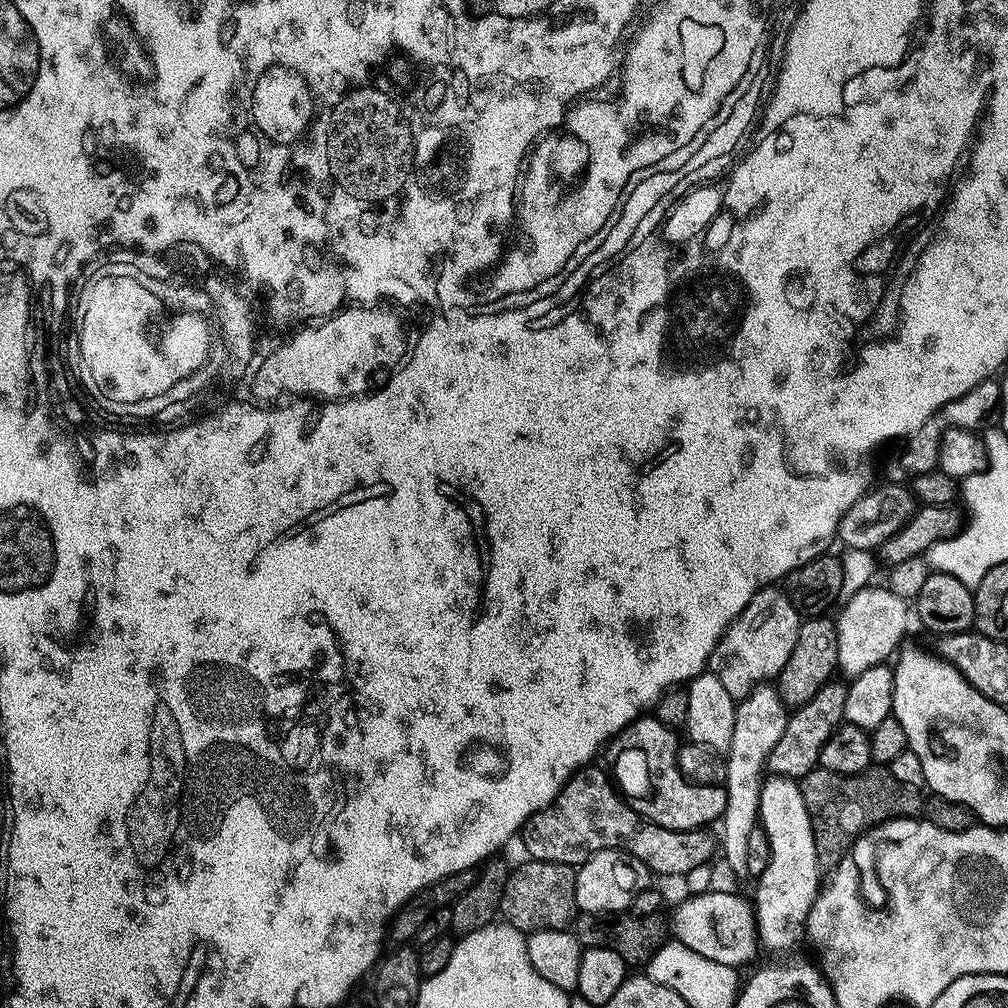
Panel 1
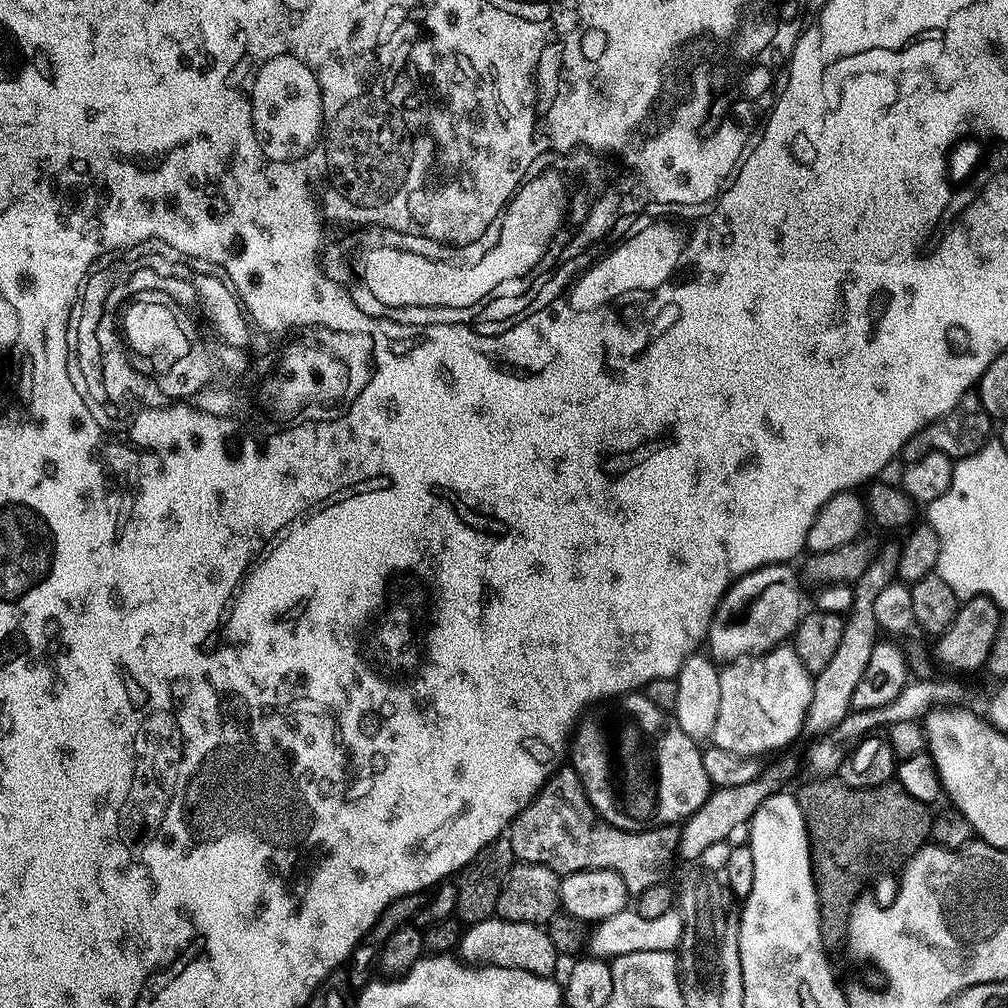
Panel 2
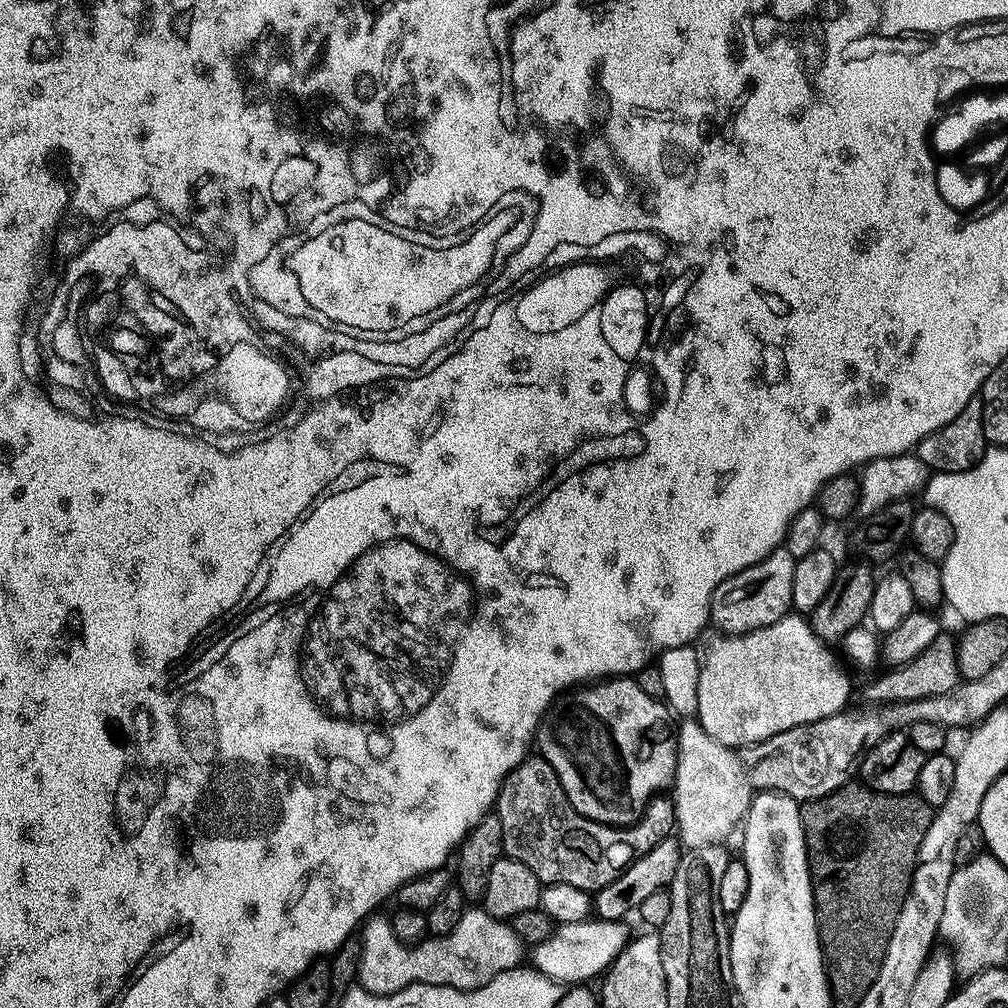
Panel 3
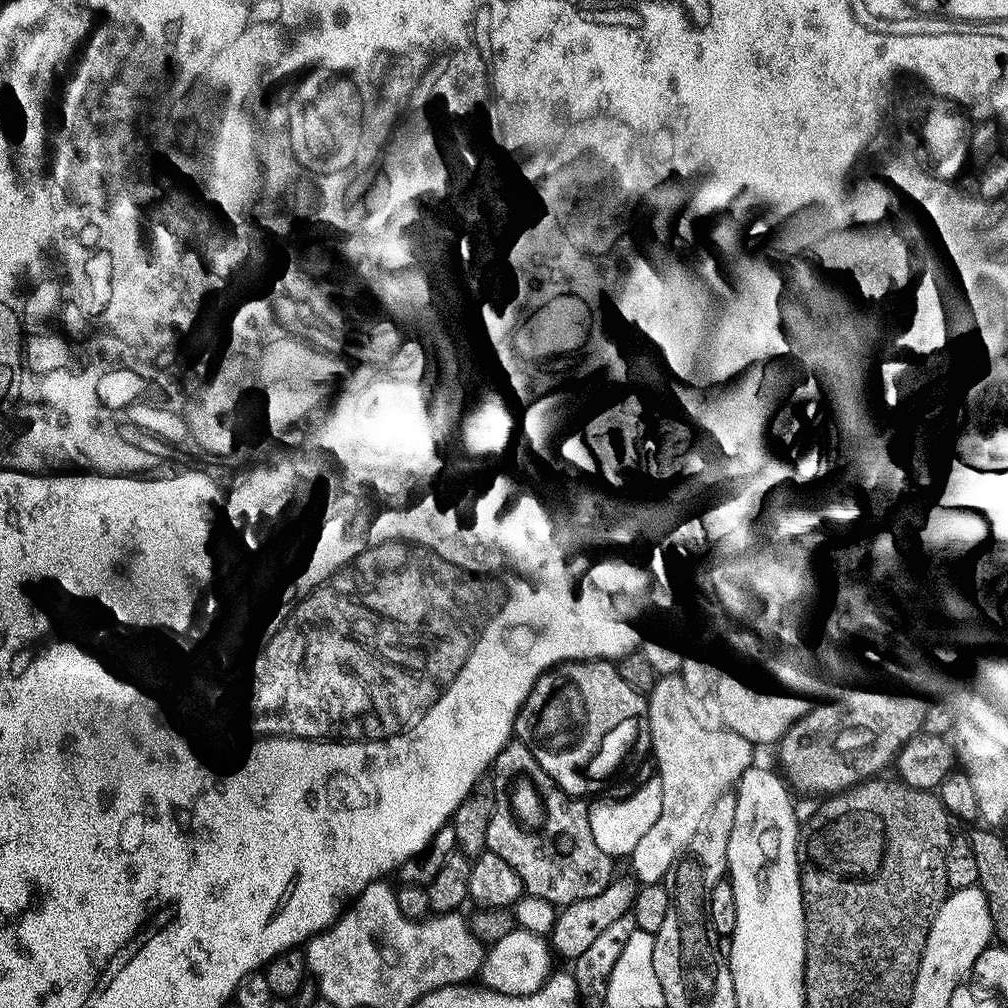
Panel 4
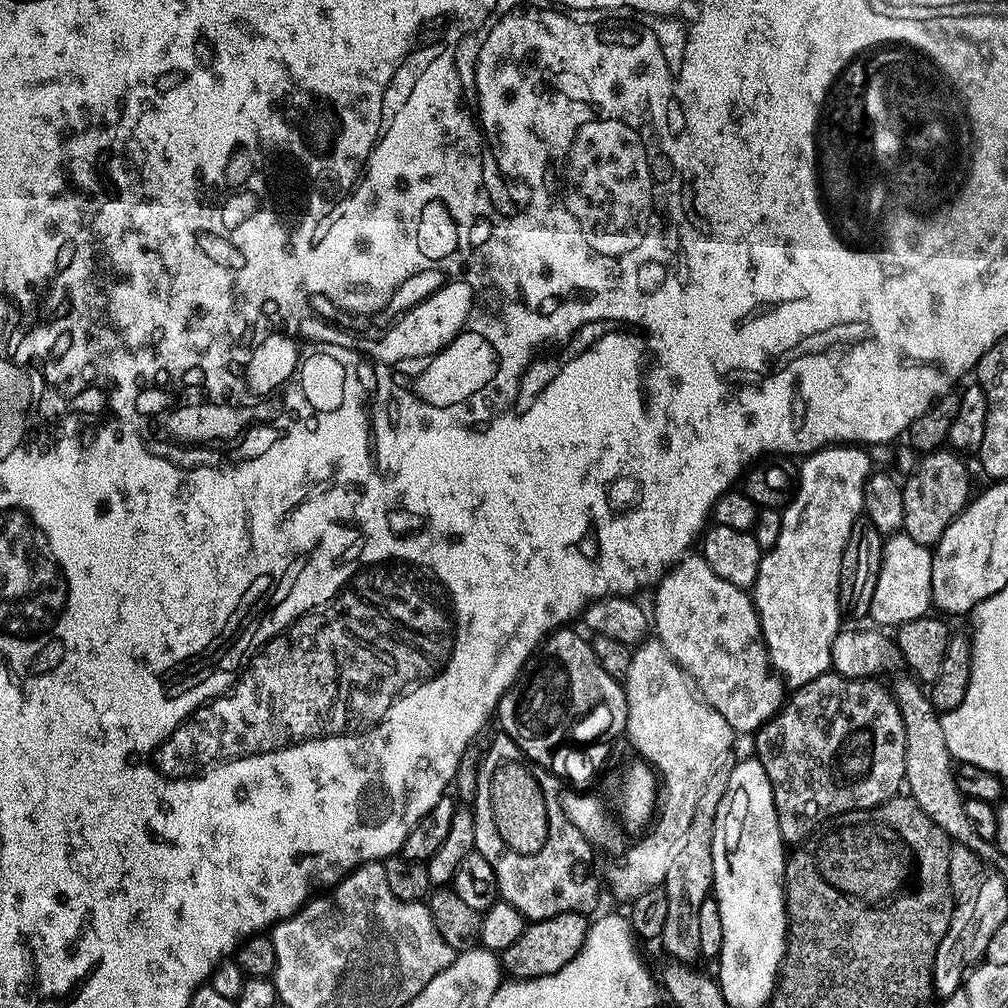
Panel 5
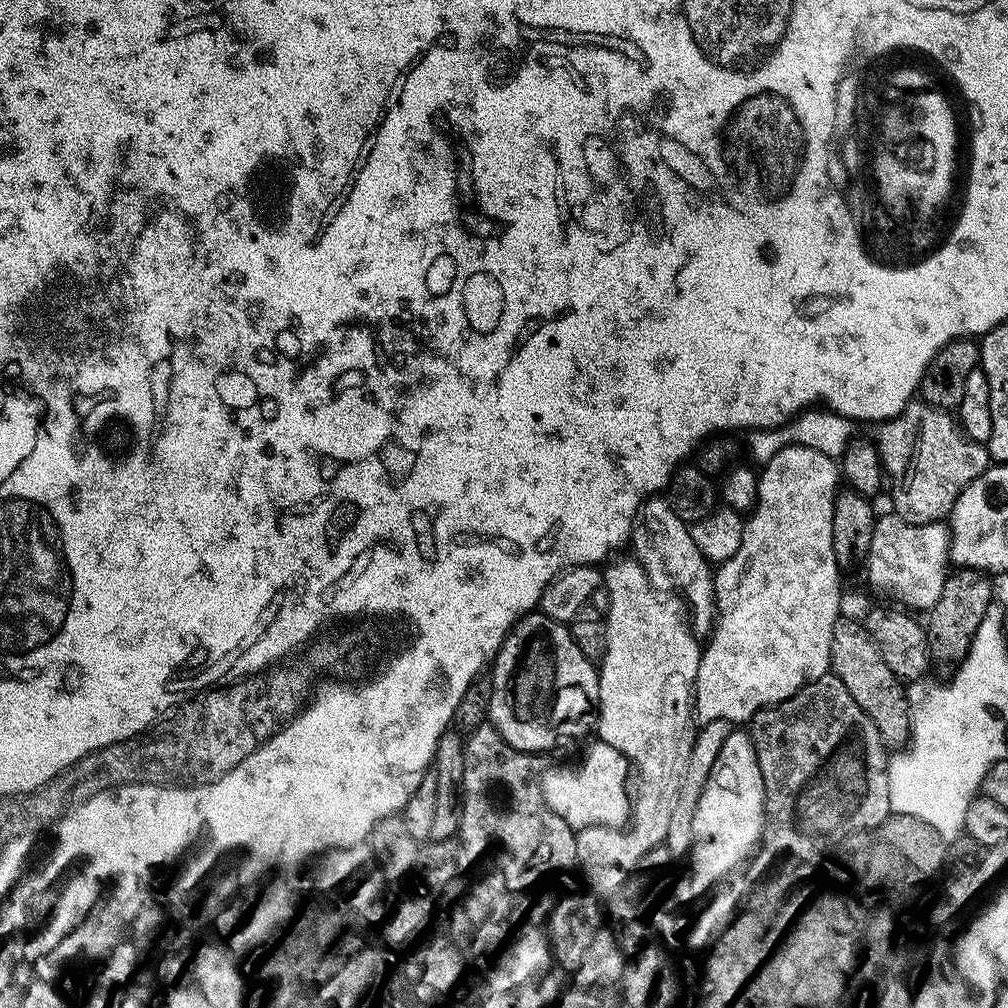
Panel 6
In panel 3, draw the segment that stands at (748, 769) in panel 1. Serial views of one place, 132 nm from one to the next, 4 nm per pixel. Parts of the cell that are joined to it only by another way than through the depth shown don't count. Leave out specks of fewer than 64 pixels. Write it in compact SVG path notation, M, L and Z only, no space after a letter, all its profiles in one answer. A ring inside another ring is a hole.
M800 614L783 616L781 620L774 622L770 626L759 628L753 632L747 632L741 636L716 634L716 637L709 642L708 649L706 649L705 652L702 652L700 673L698 674L698 706L696 707L695 719L702 726L702 730L706 730L706 734L710 734L710 738L722 742L728 748L733 750L743 750L747 748L749 744L757 744L766 738L770 738L774 734L782 734L782 730L790 730L794 726L809 724L815 720L833 716L836 712L845 711L847 704L844 703L848 700L849 669L842 663L841 657L837 655L837 653L836 657L832 652L835 651L833 651L829 645L825 644L823 640L819 640L814 634L811 623Z

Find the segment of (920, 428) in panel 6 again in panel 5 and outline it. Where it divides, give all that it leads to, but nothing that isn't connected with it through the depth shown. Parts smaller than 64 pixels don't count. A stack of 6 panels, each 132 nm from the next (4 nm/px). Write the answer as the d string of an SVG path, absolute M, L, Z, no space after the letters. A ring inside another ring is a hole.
M933 450L921 455L919 459L908 481L905 479L902 484L902 532L916 543L935 546L942 538L946 526L950 526L950 522L954 522L958 513L968 505L968 468L952 450Z

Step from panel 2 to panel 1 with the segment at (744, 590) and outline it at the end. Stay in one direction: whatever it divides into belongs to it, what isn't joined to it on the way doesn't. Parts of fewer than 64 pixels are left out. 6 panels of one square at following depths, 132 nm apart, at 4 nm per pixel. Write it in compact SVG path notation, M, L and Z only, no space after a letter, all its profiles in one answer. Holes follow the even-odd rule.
M769 586L756 592L752 601L742 610L740 617L724 631L708 659L707 671L713 672L718 678L718 682L722 682L726 694L730 694L732 699L737 702L743 700L756 688L775 681L779 677L782 666L786 666L790 653L794 651L794 642L798 642L801 613L798 611L797 605L790 599L787 591L780 589L779 592L778 589L779 587Z

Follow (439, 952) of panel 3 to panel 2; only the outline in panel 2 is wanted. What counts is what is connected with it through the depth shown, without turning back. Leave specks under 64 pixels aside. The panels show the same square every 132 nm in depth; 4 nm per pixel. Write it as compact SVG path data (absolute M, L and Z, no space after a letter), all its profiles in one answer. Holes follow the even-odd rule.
M493 918L463 929L458 945L458 956L469 966L491 966L494 968L513 968L526 970L535 976L551 977L556 968L558 955L554 943L541 925L526 922L510 922Z

